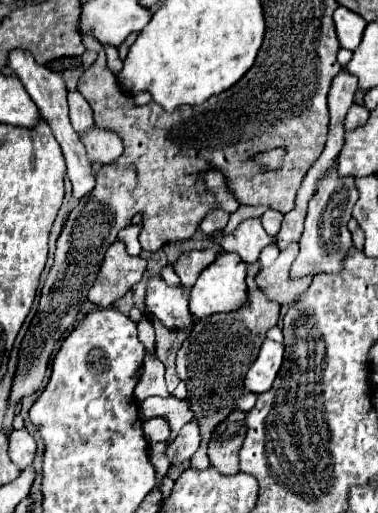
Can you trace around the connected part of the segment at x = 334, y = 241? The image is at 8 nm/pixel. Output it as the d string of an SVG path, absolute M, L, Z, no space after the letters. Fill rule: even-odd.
M334 161L334 165L326 171L326 175L318 181L316 193L308 205L304 233L300 239L300 253L294 265L290 267L290 279L304 279L304 277L316 277L320 273L342 271L346 253L352 247L352 235L346 229L346 225L352 217L352 207L358 201L358 189L354 181L356 179L352 175L342 177L338 173L338 161Z

